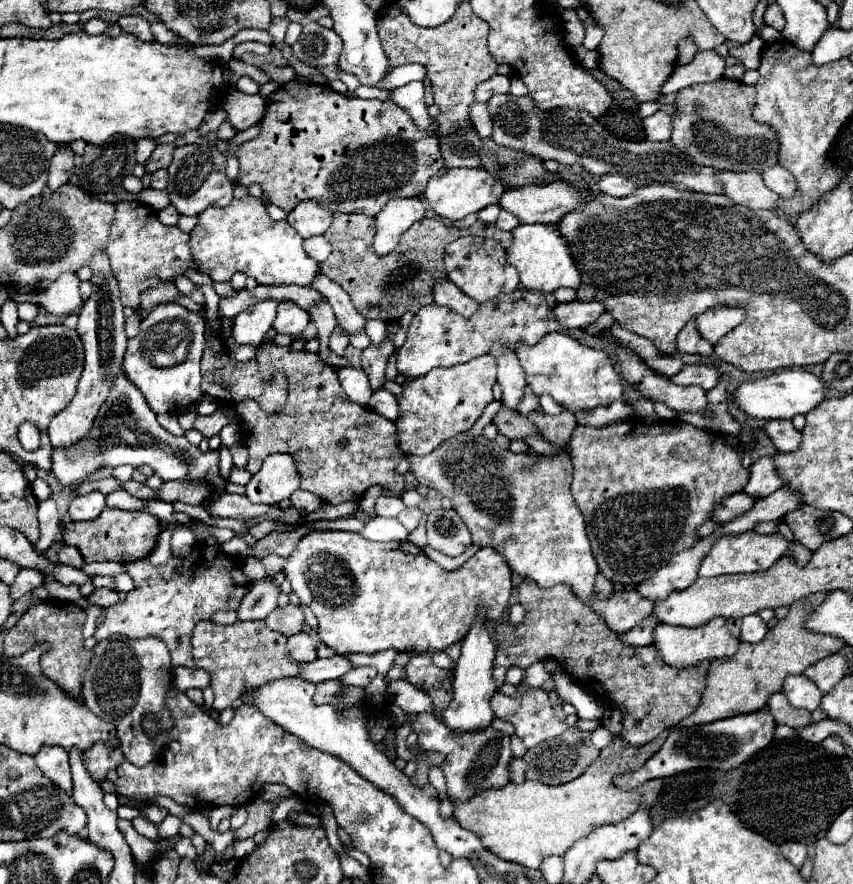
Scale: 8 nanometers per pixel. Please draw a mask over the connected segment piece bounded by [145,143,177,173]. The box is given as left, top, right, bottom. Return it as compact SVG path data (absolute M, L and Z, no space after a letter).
M171 143L157 145L157 149L153 151L153 155L151 155L151 159L147 161L145 169L147 169L149 173L153 173L153 171L157 171L157 169L165 169L165 167L169 167L175 149L177 149L177 145L171 145Z

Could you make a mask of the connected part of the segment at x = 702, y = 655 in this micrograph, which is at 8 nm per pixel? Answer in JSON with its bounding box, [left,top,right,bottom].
[653,617,739,667]

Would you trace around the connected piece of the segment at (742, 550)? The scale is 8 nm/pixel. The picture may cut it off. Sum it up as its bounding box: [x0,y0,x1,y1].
[699,531,811,577]

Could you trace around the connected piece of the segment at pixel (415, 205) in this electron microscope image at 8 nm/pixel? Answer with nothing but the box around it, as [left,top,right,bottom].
[373,197,425,255]

